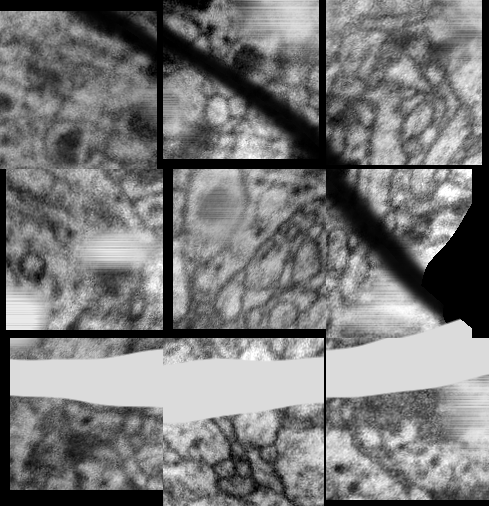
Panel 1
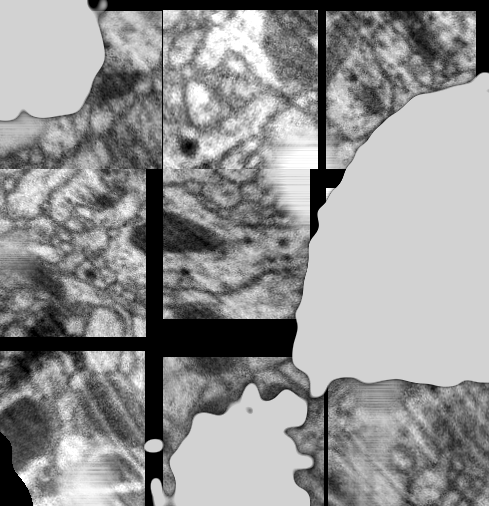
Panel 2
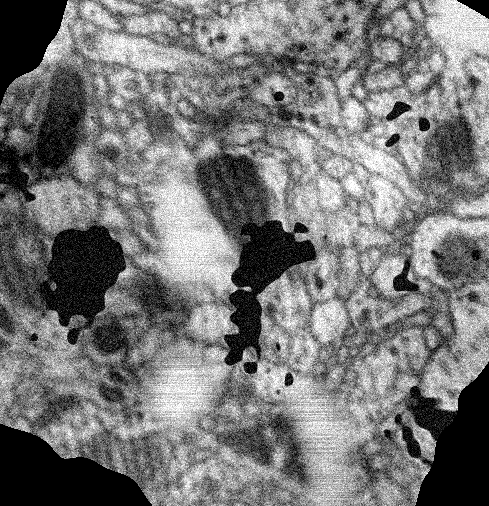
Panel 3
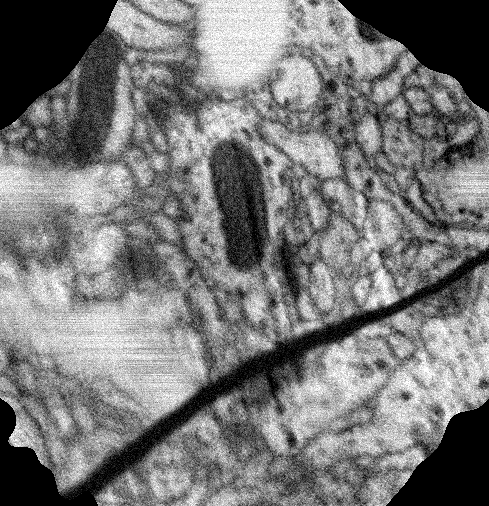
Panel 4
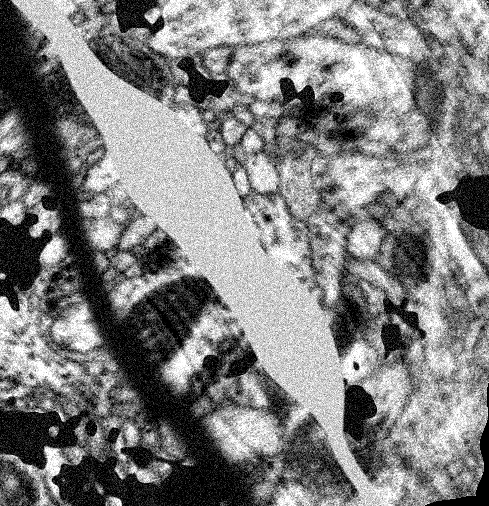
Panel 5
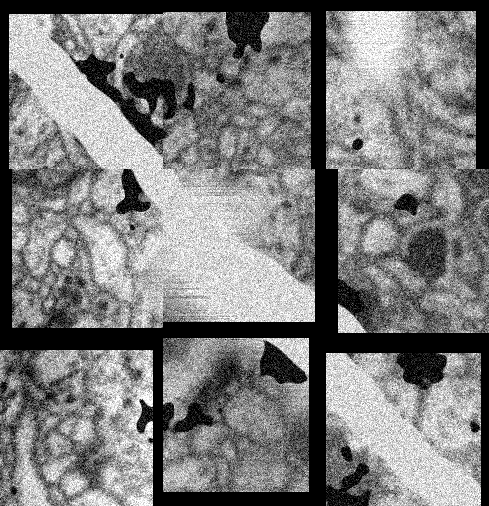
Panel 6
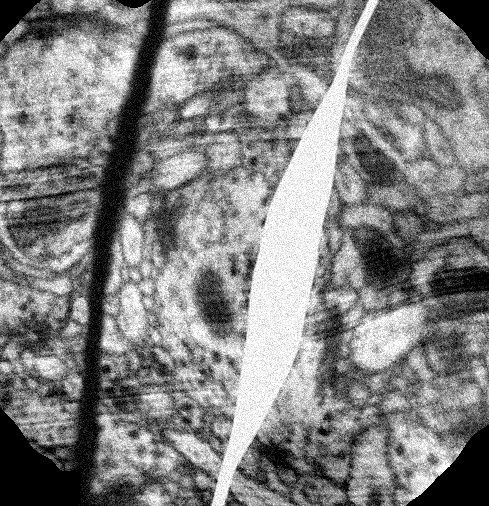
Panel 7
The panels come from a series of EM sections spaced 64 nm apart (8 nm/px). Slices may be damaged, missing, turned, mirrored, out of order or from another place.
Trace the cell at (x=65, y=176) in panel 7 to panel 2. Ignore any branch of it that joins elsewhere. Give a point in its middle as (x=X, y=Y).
(x=359, y=96)

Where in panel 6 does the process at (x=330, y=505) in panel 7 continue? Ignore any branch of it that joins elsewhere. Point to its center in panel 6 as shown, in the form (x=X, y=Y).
(x=96, y=505)

